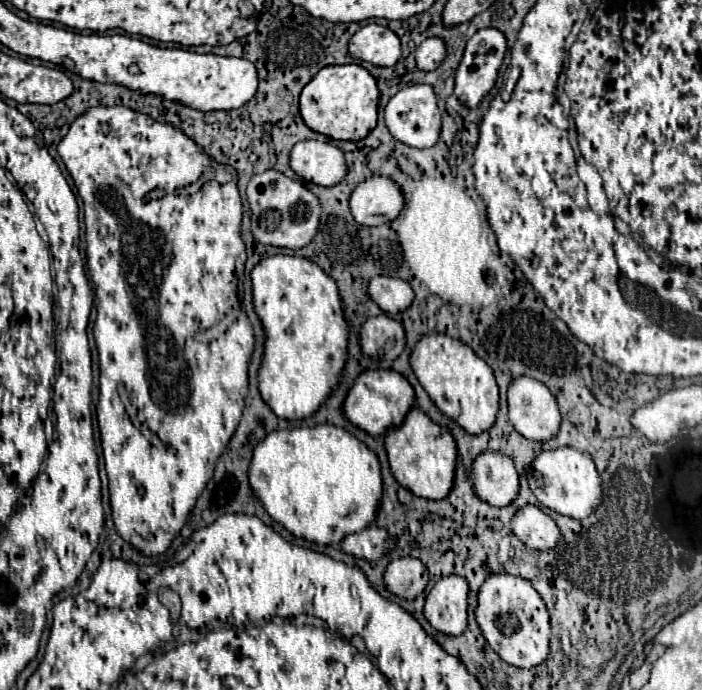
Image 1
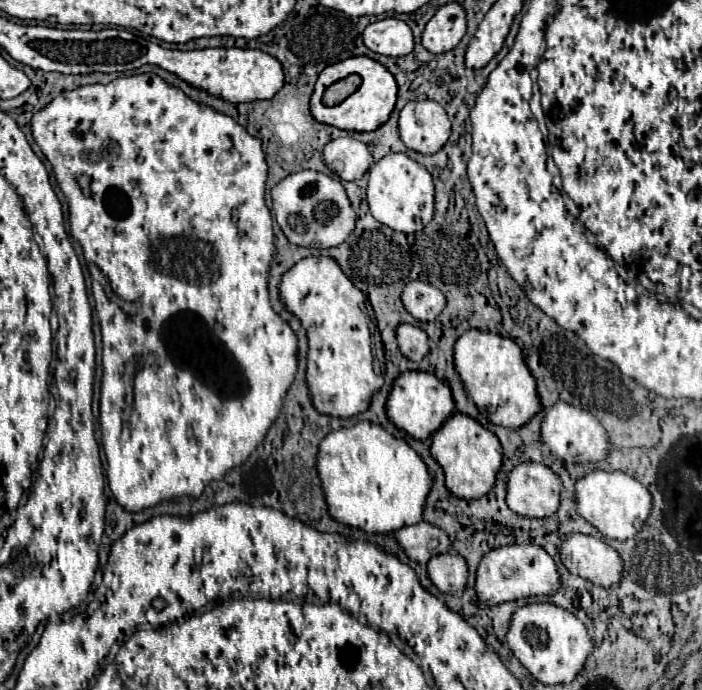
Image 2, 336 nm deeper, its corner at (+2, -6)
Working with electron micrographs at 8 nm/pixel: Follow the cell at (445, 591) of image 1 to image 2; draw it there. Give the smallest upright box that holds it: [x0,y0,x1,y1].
[474,544,560,608]

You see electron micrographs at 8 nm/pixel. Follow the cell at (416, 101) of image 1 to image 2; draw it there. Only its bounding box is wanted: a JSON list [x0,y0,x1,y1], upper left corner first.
[398,100,450,154]

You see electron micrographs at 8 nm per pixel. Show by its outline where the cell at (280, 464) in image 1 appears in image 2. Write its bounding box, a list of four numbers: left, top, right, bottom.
[316,422,432,534]

